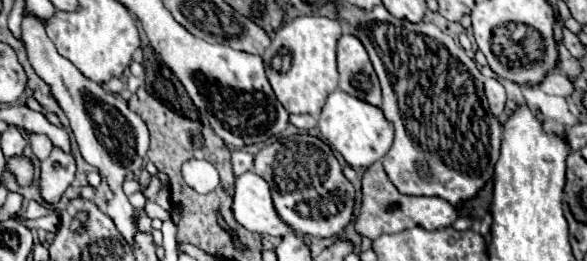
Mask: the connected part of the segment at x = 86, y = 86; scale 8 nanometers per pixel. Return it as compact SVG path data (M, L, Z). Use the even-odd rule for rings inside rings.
M34 17L22 19L22 39L28 51L28 59L34 67L34 71L40 75L40 79L50 87L52 97L62 107L64 115L70 121L70 127L76 135L78 147L82 157L94 165L102 177L108 181L114 197L108 201L104 213L114 221L122 237L132 245L134 243L134 223L130 221L132 205L128 203L128 197L122 191L122 181L126 173L138 173L138 169L144 163L146 151L148 151L148 127L146 123L128 109L128 103L122 97L116 97L108 93L102 85L96 81L84 77L66 57L62 57L50 37L44 31L44 25L40 21L34 21Z

